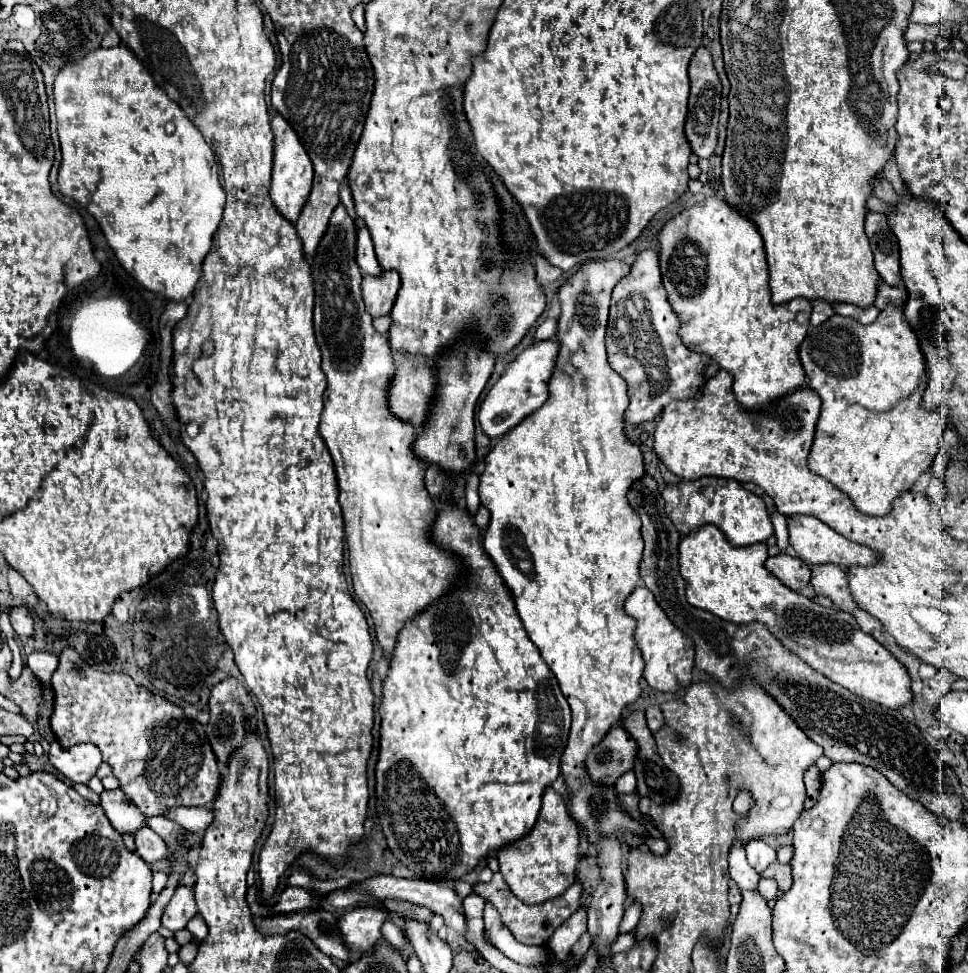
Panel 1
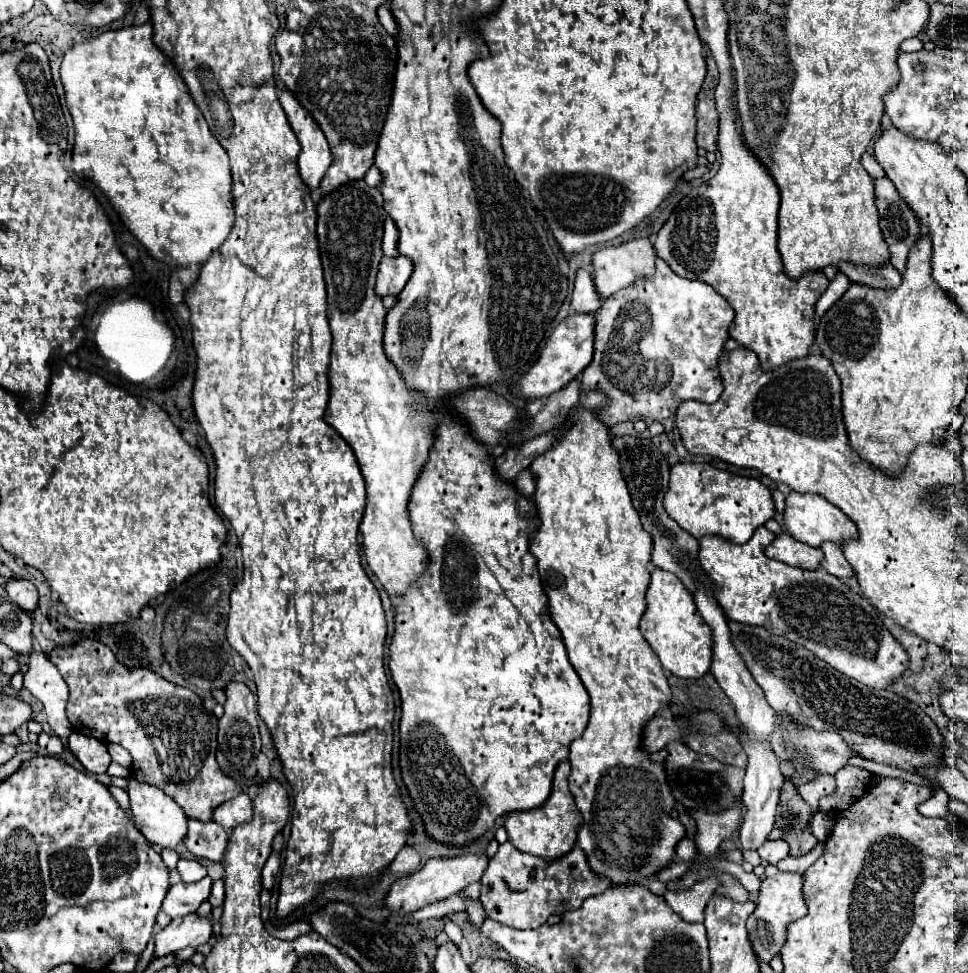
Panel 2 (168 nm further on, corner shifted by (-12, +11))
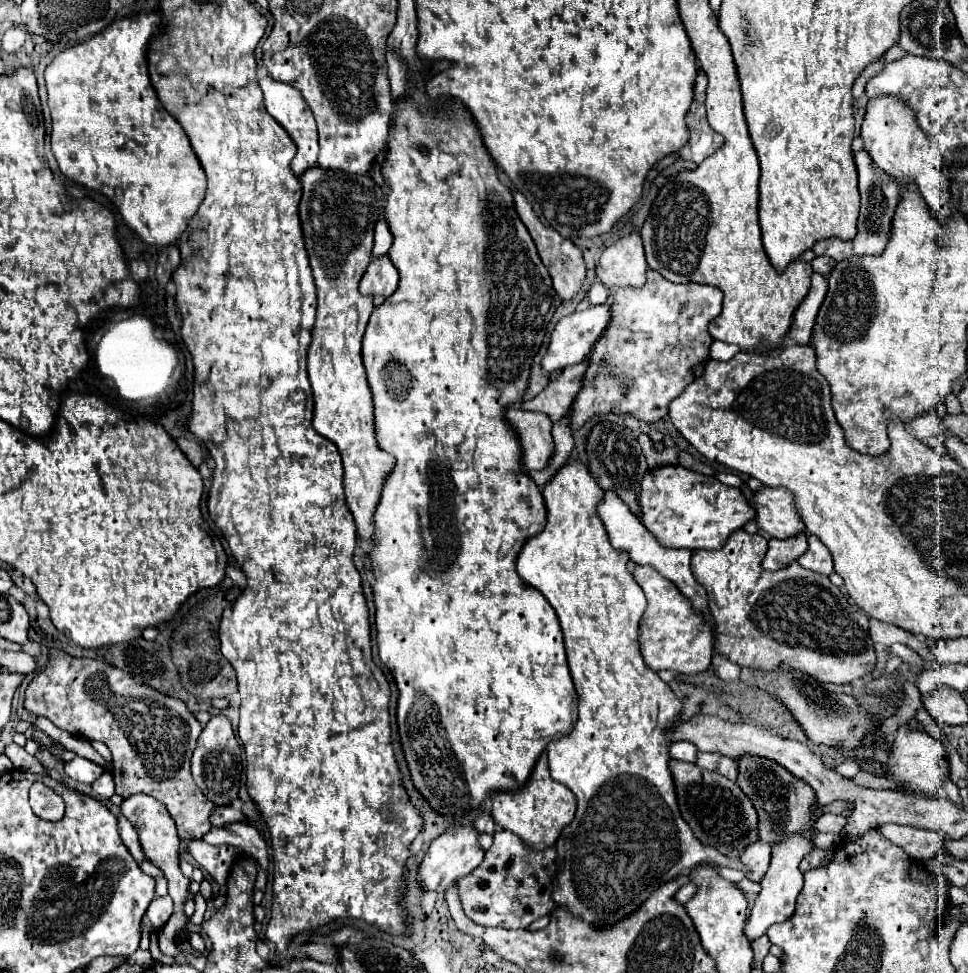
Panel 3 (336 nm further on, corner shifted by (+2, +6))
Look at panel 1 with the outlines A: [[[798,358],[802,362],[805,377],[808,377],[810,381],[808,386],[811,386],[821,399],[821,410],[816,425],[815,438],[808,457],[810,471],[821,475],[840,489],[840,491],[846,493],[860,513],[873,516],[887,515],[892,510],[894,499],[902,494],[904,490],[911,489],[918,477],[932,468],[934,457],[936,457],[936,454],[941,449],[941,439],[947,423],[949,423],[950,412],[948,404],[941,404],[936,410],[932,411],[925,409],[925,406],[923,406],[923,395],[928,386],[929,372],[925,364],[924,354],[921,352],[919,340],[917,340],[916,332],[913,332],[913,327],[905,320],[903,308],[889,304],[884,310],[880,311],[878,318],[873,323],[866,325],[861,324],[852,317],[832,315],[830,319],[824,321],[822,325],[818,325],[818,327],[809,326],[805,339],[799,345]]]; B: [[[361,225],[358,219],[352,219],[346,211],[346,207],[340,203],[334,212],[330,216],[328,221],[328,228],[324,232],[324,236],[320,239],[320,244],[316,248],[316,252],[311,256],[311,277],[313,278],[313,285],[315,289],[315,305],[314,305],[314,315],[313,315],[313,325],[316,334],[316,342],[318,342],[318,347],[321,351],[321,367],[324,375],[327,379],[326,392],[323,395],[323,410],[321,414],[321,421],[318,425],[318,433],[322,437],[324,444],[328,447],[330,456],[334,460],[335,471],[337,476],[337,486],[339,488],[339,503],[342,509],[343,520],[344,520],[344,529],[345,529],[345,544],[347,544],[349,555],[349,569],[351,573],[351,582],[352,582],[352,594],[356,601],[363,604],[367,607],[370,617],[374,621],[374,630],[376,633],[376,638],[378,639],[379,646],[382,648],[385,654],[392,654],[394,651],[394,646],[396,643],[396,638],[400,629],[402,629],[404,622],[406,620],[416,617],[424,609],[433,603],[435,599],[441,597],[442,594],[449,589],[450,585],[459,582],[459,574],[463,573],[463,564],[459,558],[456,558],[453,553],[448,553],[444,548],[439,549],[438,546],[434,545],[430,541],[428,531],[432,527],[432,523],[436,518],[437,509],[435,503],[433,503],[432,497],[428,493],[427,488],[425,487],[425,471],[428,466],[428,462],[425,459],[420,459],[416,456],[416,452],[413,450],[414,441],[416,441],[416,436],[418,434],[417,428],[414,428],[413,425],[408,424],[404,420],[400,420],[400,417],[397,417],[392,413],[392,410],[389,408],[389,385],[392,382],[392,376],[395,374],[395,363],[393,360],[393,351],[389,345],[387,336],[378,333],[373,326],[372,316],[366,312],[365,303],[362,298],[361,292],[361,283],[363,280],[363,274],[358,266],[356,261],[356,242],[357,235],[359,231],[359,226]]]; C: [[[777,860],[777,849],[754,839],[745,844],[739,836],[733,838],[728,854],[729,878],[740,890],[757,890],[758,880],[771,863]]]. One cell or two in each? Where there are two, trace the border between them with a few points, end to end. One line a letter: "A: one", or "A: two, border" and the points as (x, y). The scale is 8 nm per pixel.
A: one
B: one
C: two, border (745, 844), (744, 851), (747, 862), (760, 874)

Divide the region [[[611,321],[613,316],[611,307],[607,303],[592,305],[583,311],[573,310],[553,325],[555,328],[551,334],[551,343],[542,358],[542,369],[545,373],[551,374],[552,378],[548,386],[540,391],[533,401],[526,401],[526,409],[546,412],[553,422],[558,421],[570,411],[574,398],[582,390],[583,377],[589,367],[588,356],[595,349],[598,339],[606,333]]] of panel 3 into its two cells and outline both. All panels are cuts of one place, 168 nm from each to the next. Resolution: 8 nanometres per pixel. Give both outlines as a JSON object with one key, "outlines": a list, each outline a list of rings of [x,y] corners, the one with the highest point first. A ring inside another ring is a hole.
{"outlines":[[[[608,303],[592,305],[583,311],[573,310],[566,316],[562,316],[557,324],[553,325],[555,328],[551,334],[551,343],[542,358],[543,371],[554,375],[570,365],[576,365],[586,360],[590,356],[590,352],[595,349],[598,339],[601,339],[606,333],[611,321],[613,321],[613,316]]],[[[589,359],[570,365],[552,375],[551,381],[533,401],[526,401],[526,409],[546,412],[553,422],[570,411],[574,398],[582,390],[583,377],[589,367]]]]}

